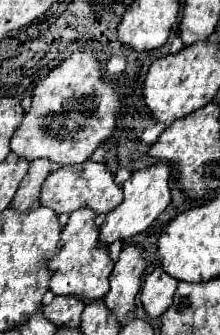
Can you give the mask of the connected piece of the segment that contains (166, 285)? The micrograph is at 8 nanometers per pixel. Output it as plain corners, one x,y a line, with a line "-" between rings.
155,266
153,272
145,278
141,290
141,302
151,318
159,318
171,306
175,288
177,280
169,276
161,266

